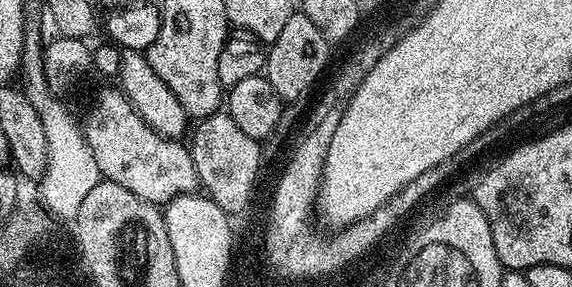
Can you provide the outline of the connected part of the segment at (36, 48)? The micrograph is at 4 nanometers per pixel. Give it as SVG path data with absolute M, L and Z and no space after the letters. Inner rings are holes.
M29 37L21 52L22 77L24 83L22 89L24 95L34 104L34 112L42 122L42 129L46 132L46 172L39 179L40 198L45 206L56 218L71 220L75 218L78 207L86 195L94 188L94 184L102 181L100 169L94 161L94 154L86 144L81 127L68 115L68 110L59 102L61 100L51 88L47 86L47 80L43 72L42 42L36 38Z

